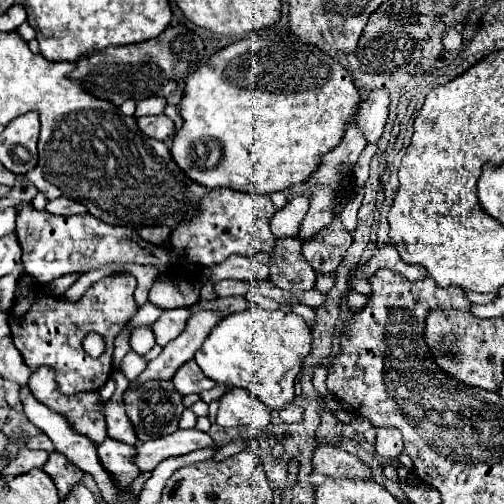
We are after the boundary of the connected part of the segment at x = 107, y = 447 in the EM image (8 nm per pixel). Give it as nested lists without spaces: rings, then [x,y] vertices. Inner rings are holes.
[[[106,438],[100,446],[98,446],[98,458],[100,458],[100,464],[104,466],[106,472],[110,472],[114,484],[120,488],[120,490],[126,490],[132,480],[140,474],[138,466],[132,464],[134,456],[136,456],[136,448],[134,446],[128,446],[128,444],[118,444],[110,438]]]

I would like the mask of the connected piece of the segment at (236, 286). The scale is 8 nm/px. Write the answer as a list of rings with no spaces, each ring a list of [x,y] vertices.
[[[225,279],[214,285],[214,291],[218,298],[244,296],[249,289],[248,281],[235,279]]]

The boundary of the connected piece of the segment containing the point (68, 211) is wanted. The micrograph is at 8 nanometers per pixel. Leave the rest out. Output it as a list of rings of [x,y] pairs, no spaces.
[[[58,198],[58,200],[48,202],[46,210],[50,214],[58,214],[58,216],[72,216],[72,214],[84,214],[86,206],[70,200],[70,198]]]

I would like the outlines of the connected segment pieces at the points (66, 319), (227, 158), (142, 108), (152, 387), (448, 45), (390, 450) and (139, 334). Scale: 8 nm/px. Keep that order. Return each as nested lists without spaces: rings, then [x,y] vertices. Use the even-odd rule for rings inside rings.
[[[134,276],[102,278],[74,304],[62,298],[52,298],[40,288],[32,290],[28,296],[18,296],[18,302],[14,300],[14,306],[8,314],[12,342],[20,350],[22,360],[30,370],[48,366],[56,372],[58,392],[66,396],[76,392],[98,392],[112,376],[114,338],[120,334],[122,324],[136,314],[134,290]],[[16,318],[20,318],[20,330],[16,330]],[[88,332],[98,332],[106,342],[106,352],[96,360],[90,358],[82,348],[82,340]]]
[[[256,34],[238,42],[252,44],[230,44],[186,76],[180,102],[182,128],[172,138],[170,154],[190,180],[206,188],[222,186],[250,194],[282,192],[306,182],[318,170],[322,156],[342,140],[346,120],[358,110],[360,94],[348,70],[316,46]]]
[[[146,98],[142,102],[136,104],[136,116],[144,116],[144,114],[160,114],[164,112],[166,100],[164,98]]]
[[[162,382],[162,384],[146,384],[138,390],[126,390],[124,394],[124,404],[126,404],[126,414],[134,426],[134,432],[138,436],[138,442],[148,442],[156,440],[160,436],[172,434],[178,430],[178,420],[184,410],[182,396],[174,390],[172,382]]]
[[[452,28],[452,30],[448,30],[448,32],[446,32],[446,36],[442,38],[442,46],[444,46],[448,52],[458,50],[458,48],[462,46],[462,36]]]
[[[378,428],[376,430],[376,442],[374,448],[380,456],[392,460],[398,458],[398,454],[404,450],[402,446],[402,434],[396,428]]]
[[[138,326],[134,330],[134,338],[130,340],[130,346],[136,354],[146,354],[154,346],[154,332],[152,326]]]

